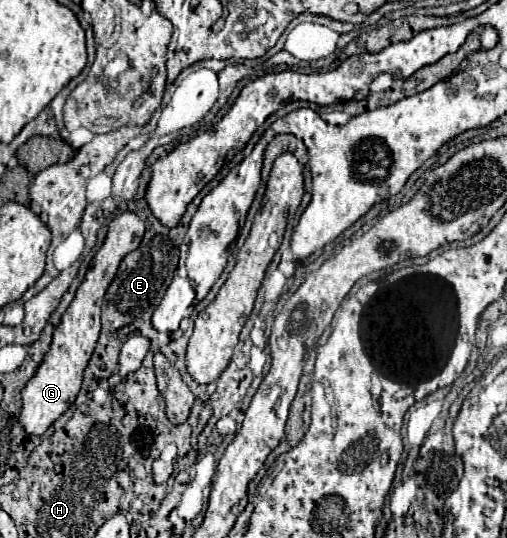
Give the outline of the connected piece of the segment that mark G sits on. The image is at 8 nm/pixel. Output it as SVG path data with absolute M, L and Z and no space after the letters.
M133 212L117 214L111 220L103 246L95 252L95 256L91 260L91 266L89 266L81 286L77 288L75 298L71 300L69 308L61 316L59 326L53 332L49 352L45 354L43 362L39 364L35 376L21 390L23 410L21 410L21 416L19 416L19 424L27 434L41 436L75 402L75 398L81 390L83 370L85 370L85 366L87 366L87 362L89 362L89 358L95 350L97 338L99 338L99 328L101 328L101 318L99 316L101 316L103 296L105 296L111 280L115 278L115 272L117 272L123 256L133 252L139 246L141 238L143 238L143 232L145 232L145 224Z

